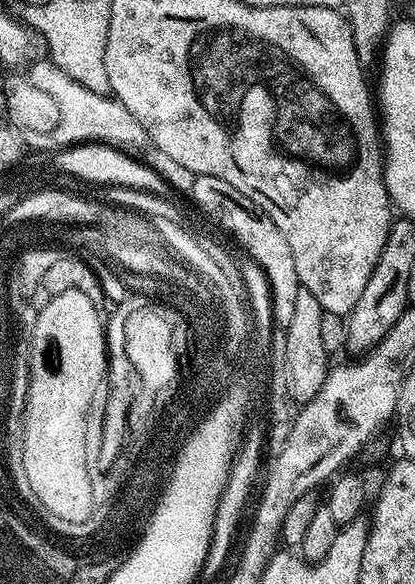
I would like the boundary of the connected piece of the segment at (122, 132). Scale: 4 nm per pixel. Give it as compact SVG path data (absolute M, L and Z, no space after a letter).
M47 61L36 63L33 71L34 74L43 76L41 79L43 86L53 93L53 97L59 102L63 121L61 121L61 133L20 133L18 137L26 148L53 153L84 143L106 144L123 151L137 151L133 149L148 146L146 129L135 120L131 111L127 111L119 103L115 104L112 96L83 87L82 84L71 80L62 69L52 66Z

